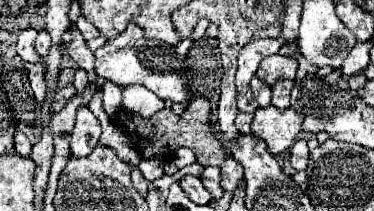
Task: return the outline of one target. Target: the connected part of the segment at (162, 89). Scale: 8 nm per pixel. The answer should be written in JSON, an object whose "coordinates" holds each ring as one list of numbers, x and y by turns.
{"coordinates":[[133,22,127,24,125,32,121,32,117,38,107,40,95,52,95,72,97,76,111,80,121,88,141,84,151,92,155,92,159,98,179,102,183,106,189,106,193,100,189,90,189,70,183,66,183,60,175,52,175,46,161,44,161,40,145,38,141,28]]}

